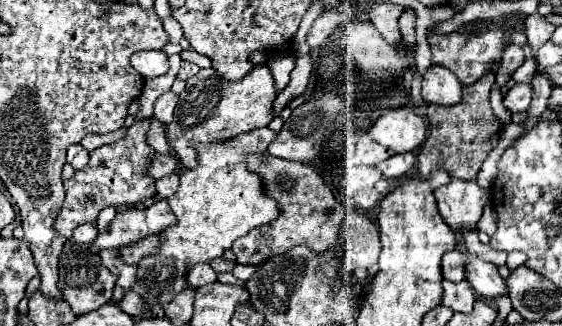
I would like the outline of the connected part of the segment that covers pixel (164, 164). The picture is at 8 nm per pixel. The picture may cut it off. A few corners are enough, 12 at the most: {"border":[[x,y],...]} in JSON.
{"border":[[157,154],[149,174],[163,178],[179,166],[175,156]]}

